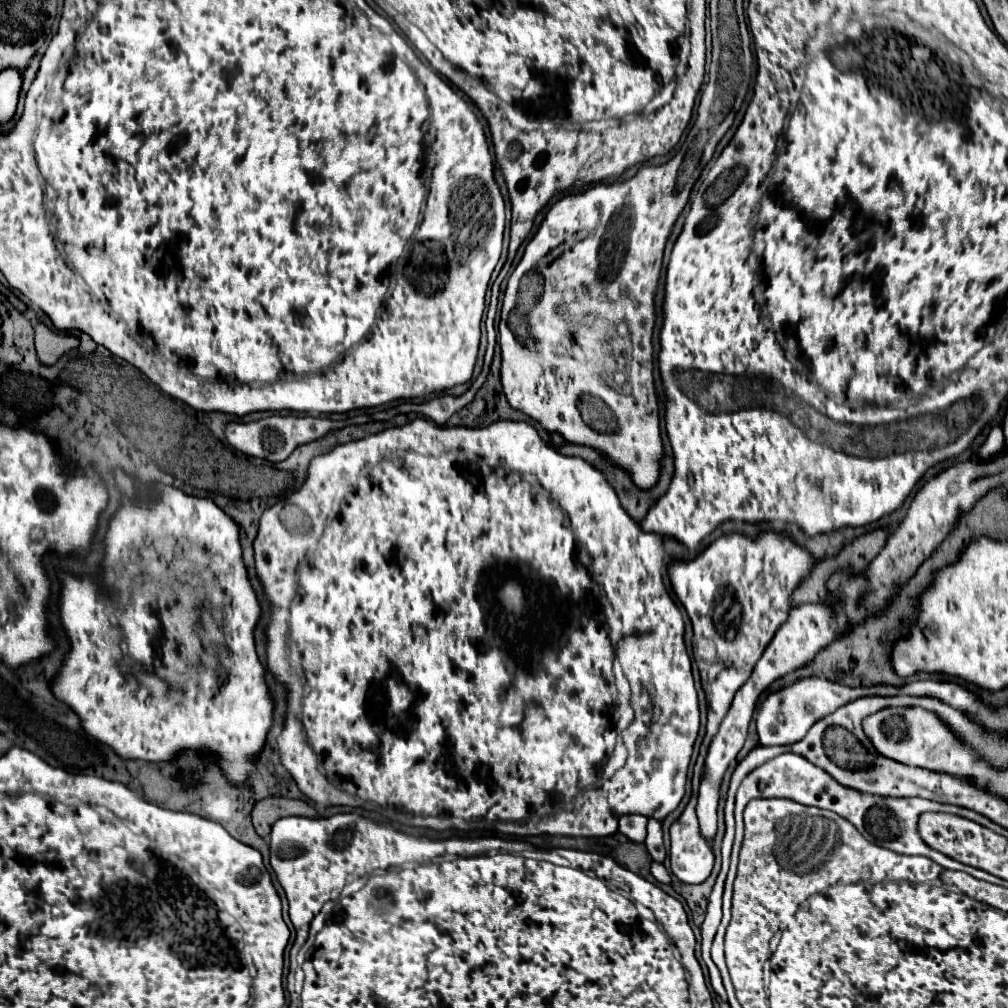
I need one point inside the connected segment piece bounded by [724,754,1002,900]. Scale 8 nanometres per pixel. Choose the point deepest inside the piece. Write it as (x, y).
(891, 822)

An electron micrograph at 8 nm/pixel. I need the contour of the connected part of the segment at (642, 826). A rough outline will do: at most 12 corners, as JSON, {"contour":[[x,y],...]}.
{"contour":[[634,814],[620,818],[620,832],[632,842],[646,840],[648,818]]}

